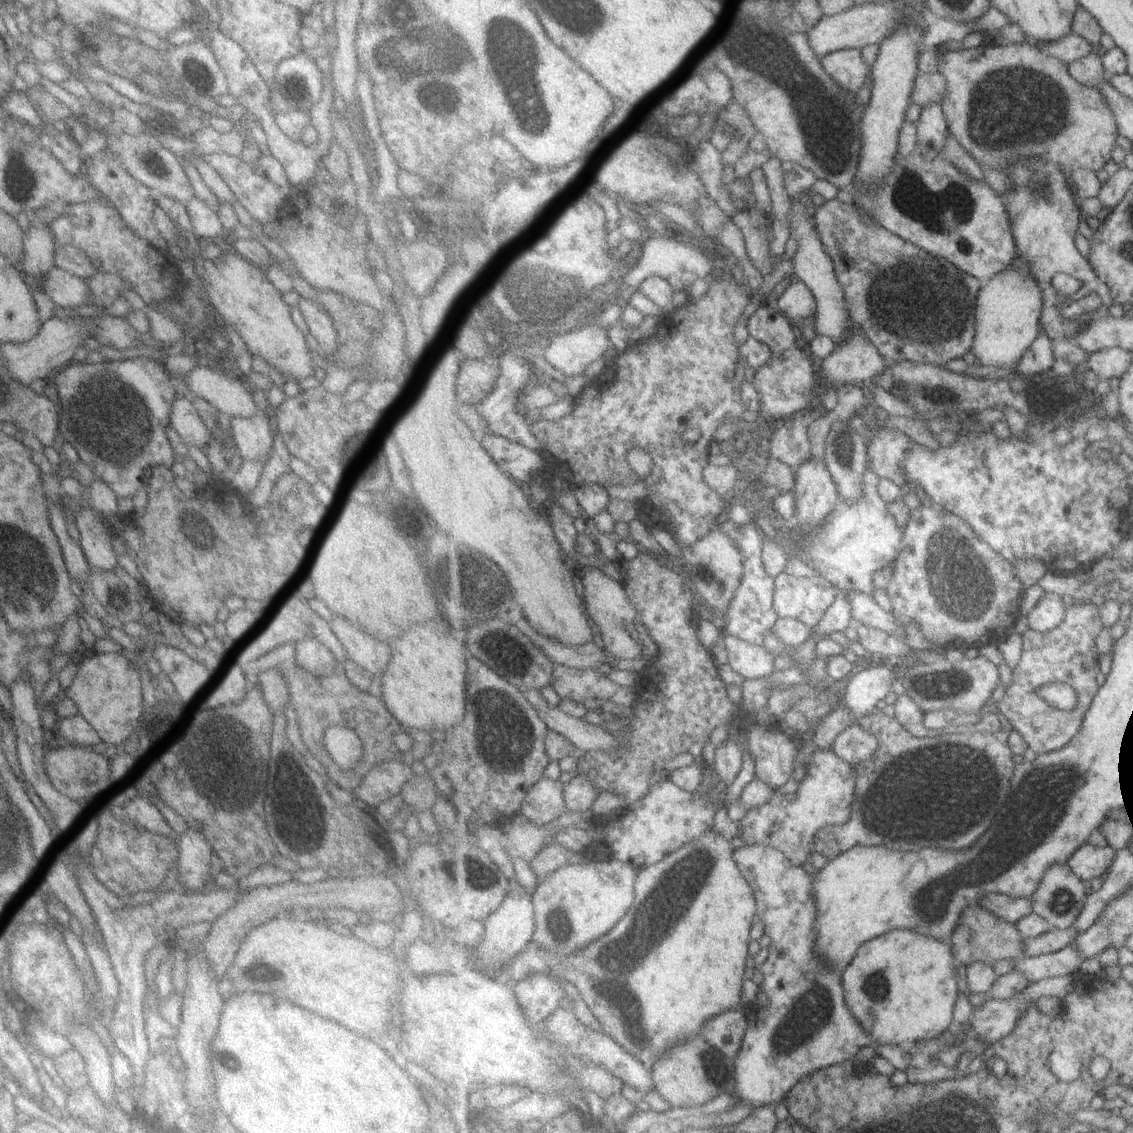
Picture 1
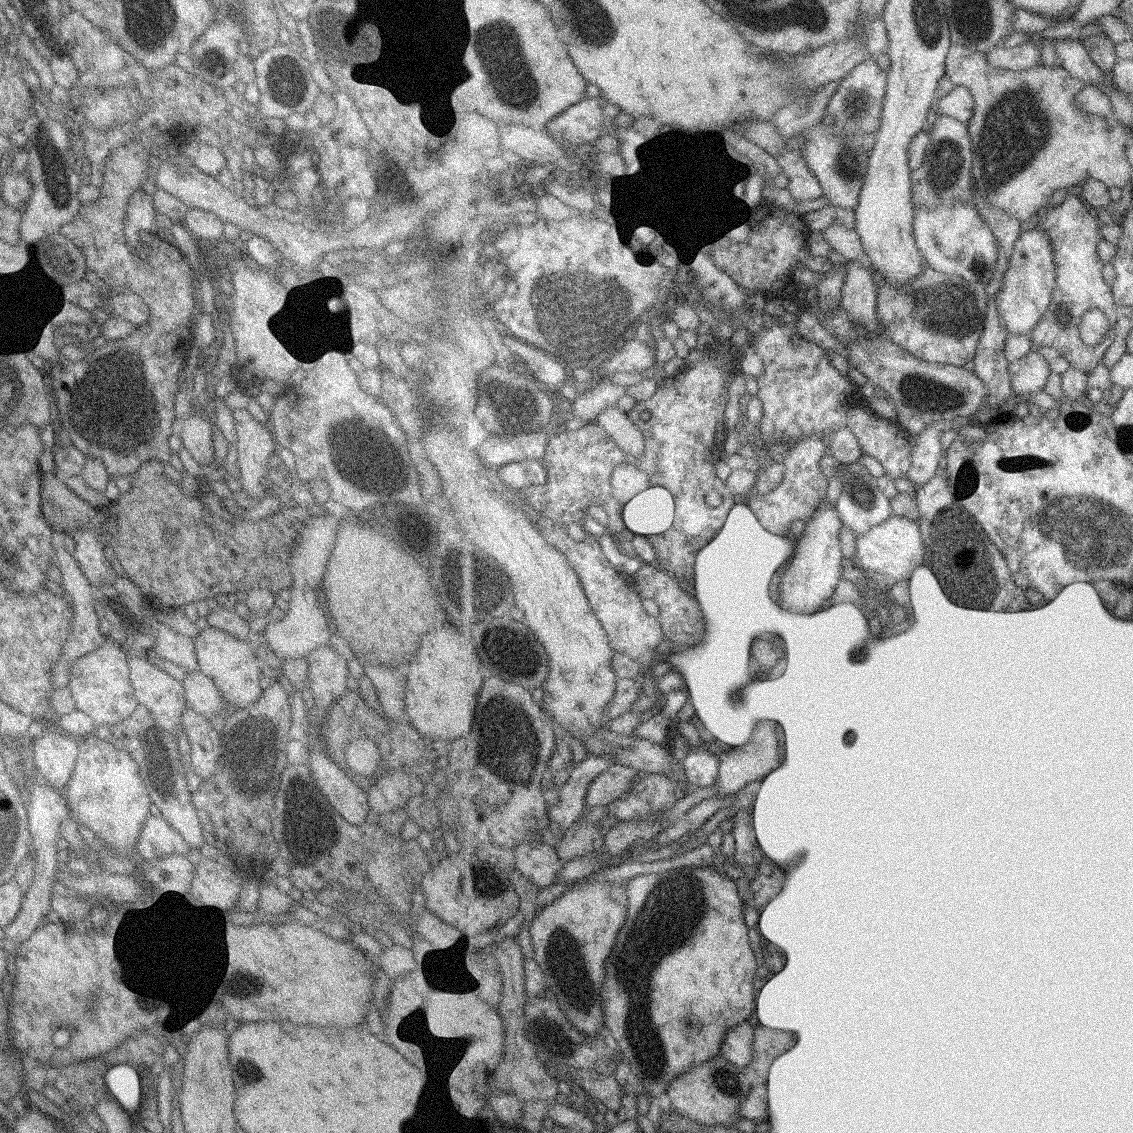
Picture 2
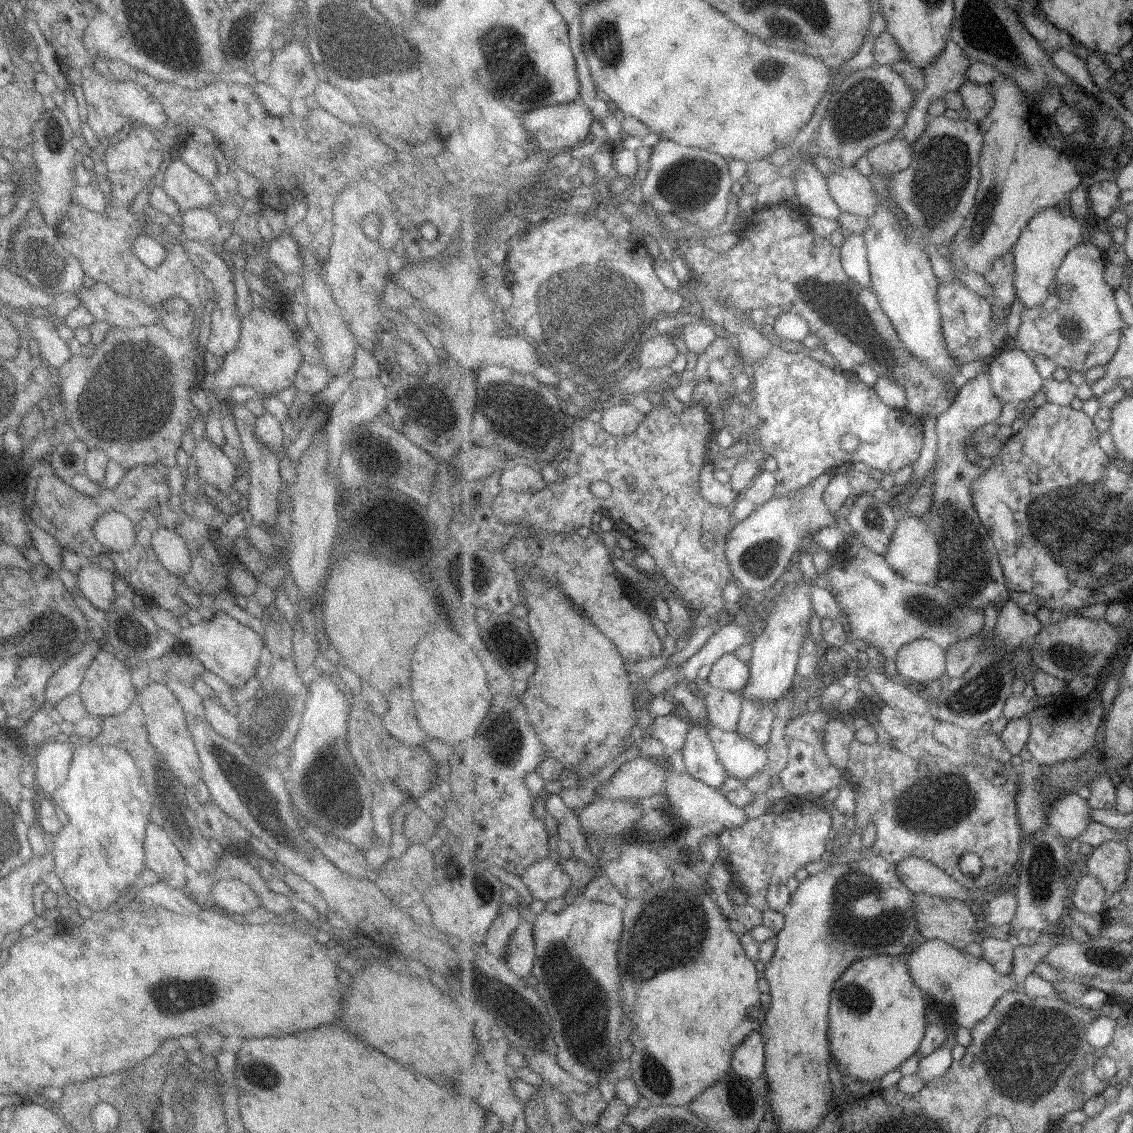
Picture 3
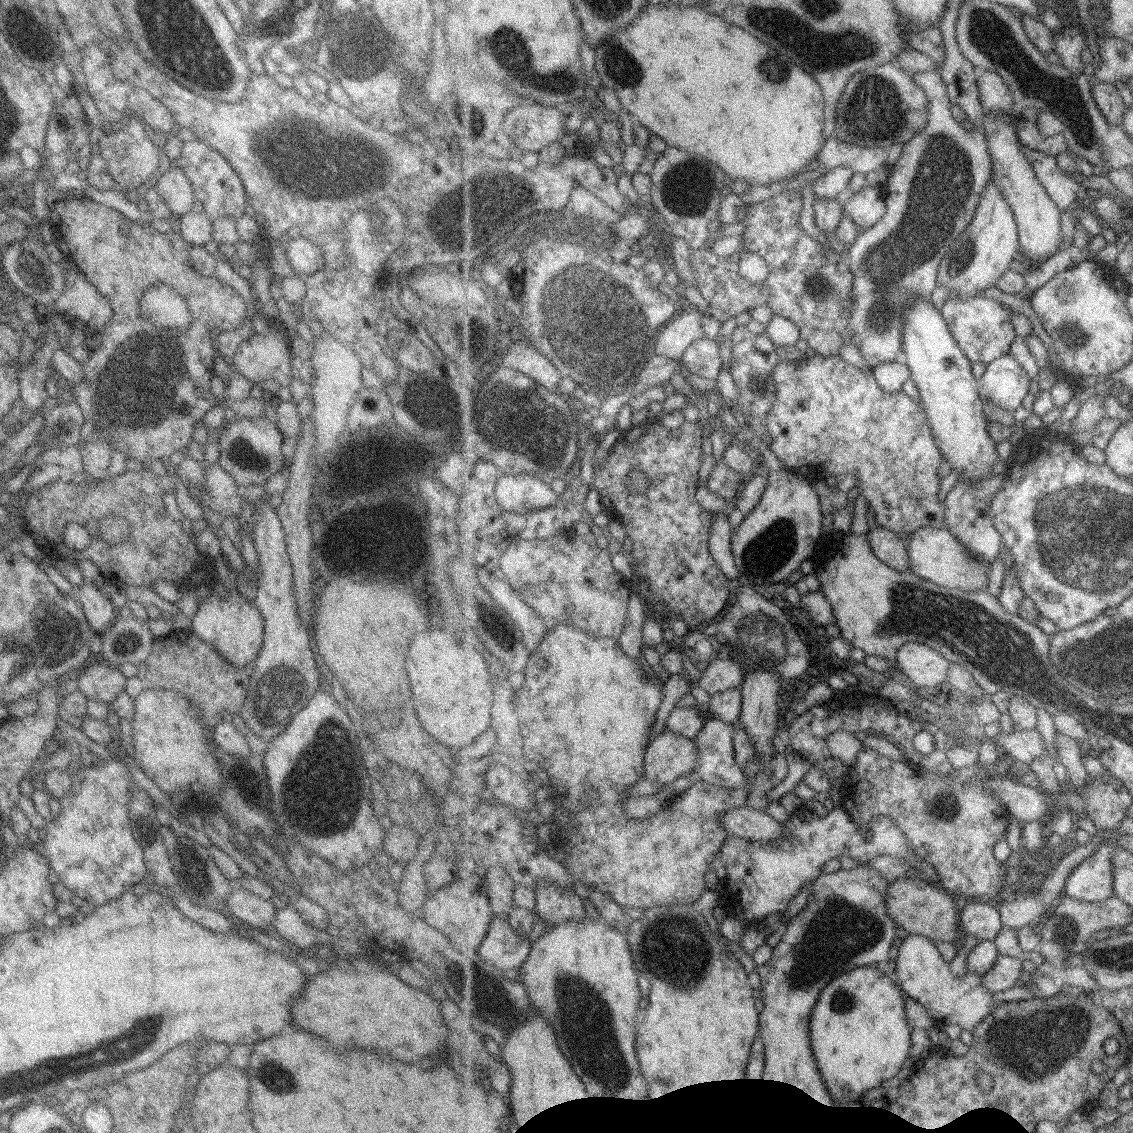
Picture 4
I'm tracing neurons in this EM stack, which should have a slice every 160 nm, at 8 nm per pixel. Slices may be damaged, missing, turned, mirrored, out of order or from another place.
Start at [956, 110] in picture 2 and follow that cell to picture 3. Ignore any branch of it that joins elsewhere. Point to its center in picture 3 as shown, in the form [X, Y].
[979, 100]

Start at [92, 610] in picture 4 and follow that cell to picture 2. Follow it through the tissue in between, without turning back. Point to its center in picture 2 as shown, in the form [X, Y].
[89, 554]

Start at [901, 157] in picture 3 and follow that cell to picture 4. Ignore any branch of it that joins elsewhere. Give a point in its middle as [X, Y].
[837, 153]

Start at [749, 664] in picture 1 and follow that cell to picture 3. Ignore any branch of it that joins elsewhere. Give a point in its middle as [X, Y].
[729, 673]

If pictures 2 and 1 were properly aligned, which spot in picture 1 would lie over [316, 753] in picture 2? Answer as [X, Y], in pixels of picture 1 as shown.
[305, 744]

